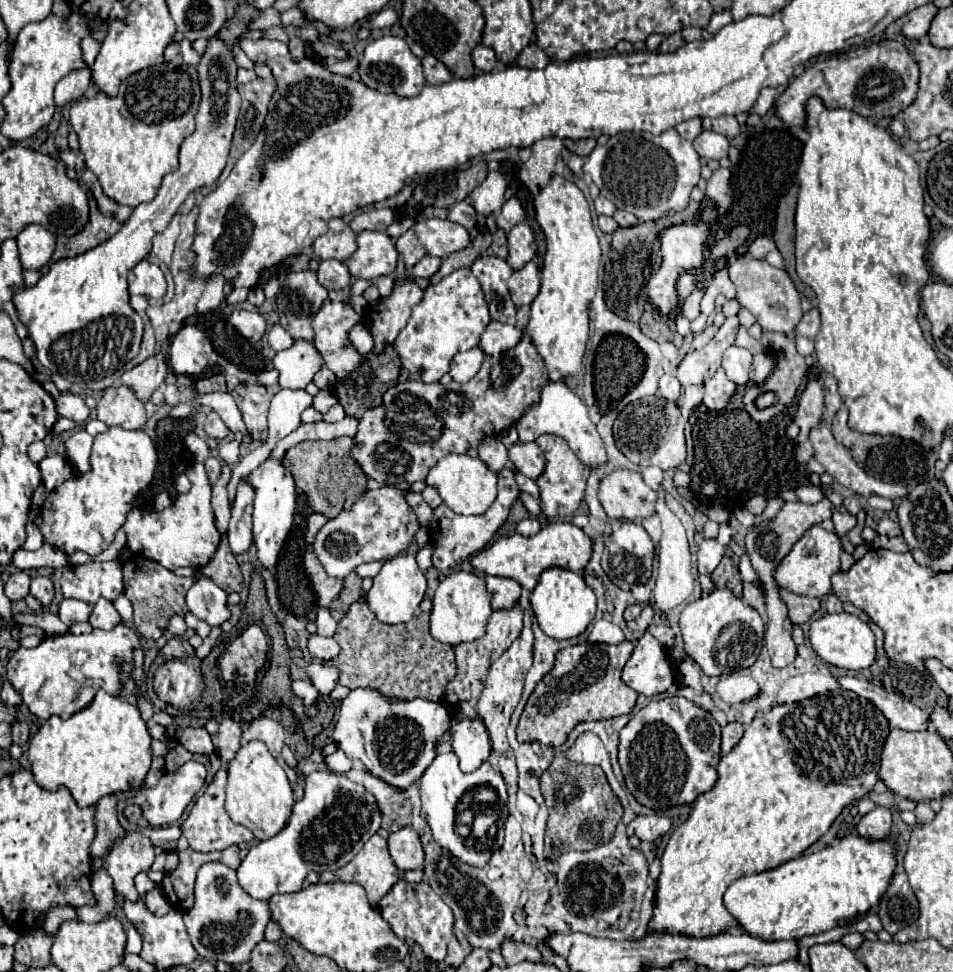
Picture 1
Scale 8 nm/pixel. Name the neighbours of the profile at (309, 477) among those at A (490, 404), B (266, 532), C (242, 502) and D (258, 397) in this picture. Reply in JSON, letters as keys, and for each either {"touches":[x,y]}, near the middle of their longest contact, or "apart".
{"A":{"touches":[356,462]},"B":{"touches":[291,473]},"C":"apart","D":"apart"}

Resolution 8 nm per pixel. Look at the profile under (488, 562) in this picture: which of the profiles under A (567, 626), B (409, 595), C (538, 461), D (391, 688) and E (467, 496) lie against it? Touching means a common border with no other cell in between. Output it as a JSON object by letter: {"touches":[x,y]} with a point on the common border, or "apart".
{"A":{"touches":[555,566]},"B":"apart","C":"apart","D":"apart","E":"apart"}

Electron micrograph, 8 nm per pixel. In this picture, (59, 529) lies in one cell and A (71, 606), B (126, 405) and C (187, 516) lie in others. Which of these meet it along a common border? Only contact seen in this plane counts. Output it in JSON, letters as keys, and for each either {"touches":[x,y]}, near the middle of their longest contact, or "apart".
{"A":"apart","B":{"touches":[125,428]},"C":{"touches":[126,517]}}

